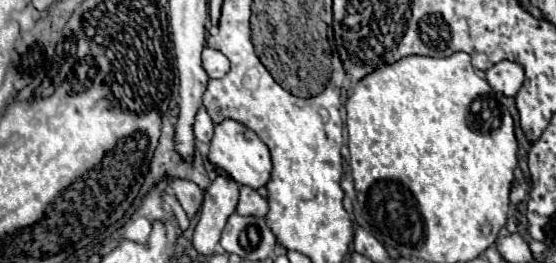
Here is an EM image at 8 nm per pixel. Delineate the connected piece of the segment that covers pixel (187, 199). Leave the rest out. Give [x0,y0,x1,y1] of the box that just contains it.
[170,180,204,218]

